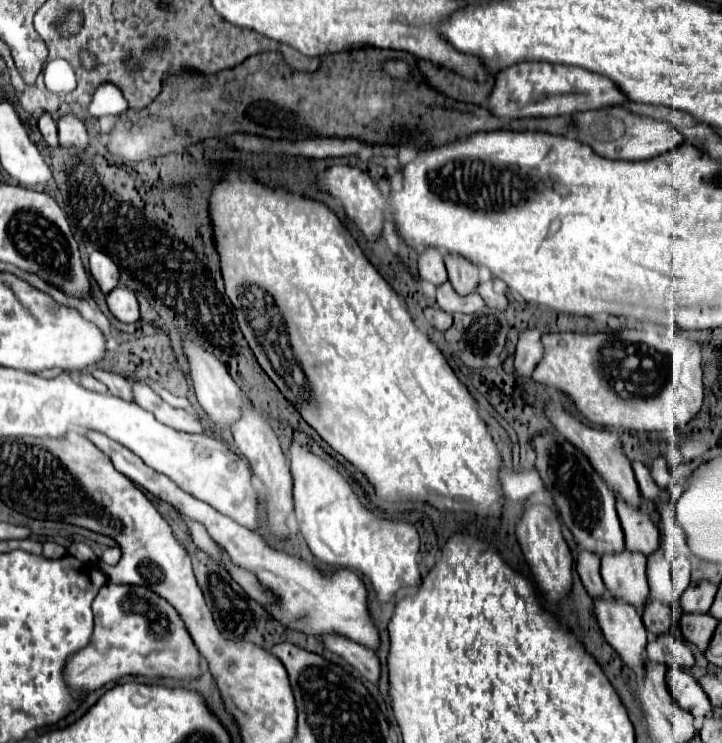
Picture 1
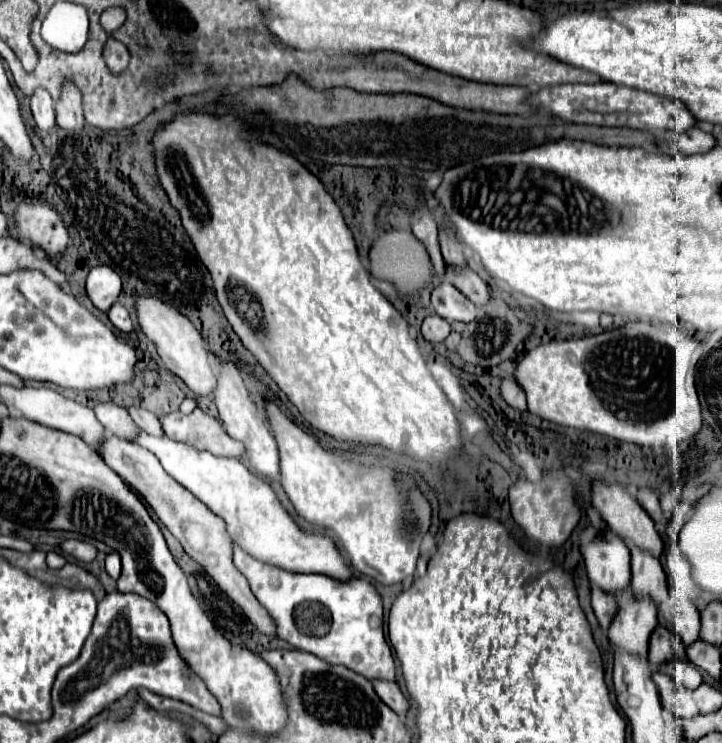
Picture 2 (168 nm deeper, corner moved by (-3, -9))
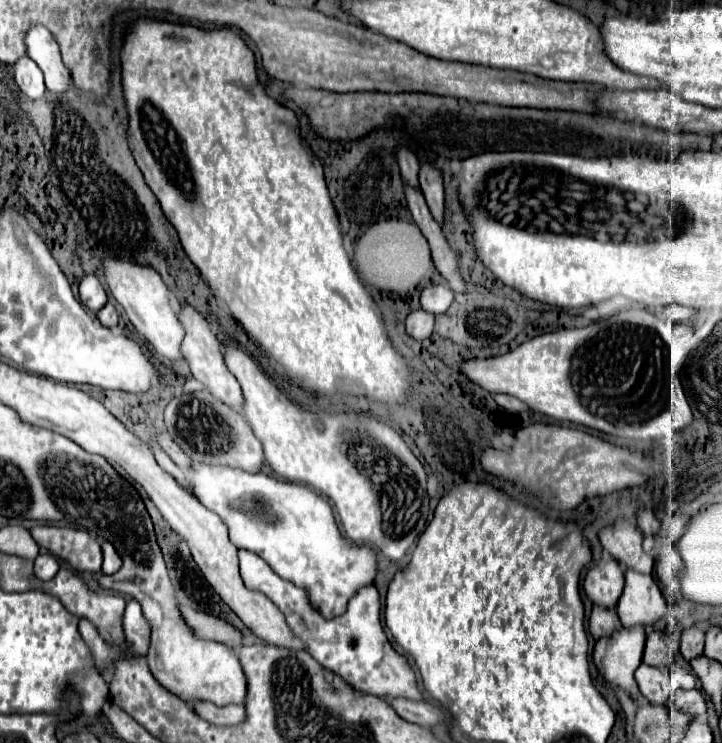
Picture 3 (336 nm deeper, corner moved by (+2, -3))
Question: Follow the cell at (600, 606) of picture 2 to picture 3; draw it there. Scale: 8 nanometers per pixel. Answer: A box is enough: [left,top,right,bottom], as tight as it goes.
[589,606,621,638]

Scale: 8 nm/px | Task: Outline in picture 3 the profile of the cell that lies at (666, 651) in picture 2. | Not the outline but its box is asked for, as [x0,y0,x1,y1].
[643,630,671,666]

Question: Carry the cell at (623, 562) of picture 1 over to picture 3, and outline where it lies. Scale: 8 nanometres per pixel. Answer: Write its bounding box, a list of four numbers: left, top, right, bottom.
[593,626,645,700]

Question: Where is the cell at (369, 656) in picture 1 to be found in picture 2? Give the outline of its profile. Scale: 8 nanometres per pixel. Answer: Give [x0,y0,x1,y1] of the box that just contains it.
[372,680,410,716]

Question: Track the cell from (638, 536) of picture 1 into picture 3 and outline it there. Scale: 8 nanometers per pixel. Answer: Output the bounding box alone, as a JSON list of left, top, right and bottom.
[617,568,669,626]

